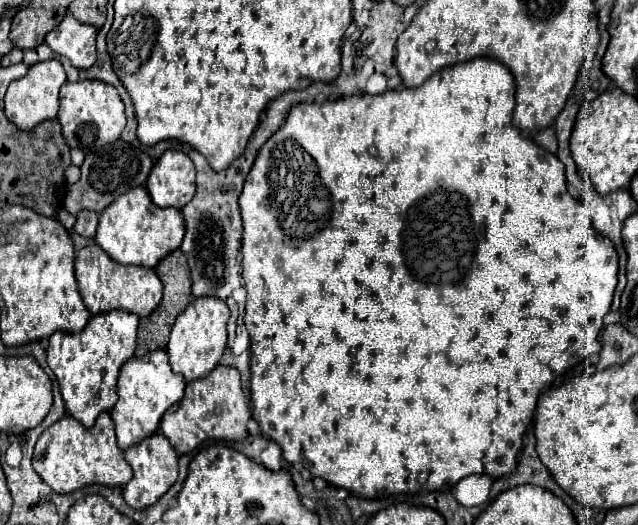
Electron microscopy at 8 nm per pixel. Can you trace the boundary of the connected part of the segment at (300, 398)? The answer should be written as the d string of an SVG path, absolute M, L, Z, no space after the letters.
M478 57L478 59L466 61L466 63L444 67L440 71L436 71L424 85L414 87L414 89L404 87L404 89L386 91L382 95L362 93L362 95L342 97L342 99L324 101L324 103L300 103L290 109L286 123L260 149L252 171L248 173L248 179L244 183L244 191L240 197L242 221L244 221L242 277L244 277L244 287L248 291L244 323L246 323L246 331L250 335L250 351L252 351L252 361L250 361L250 367L252 367L250 391L252 391L252 409L254 409L252 417L260 425L262 435L276 441L282 447L282 457L288 463L300 463L312 477L322 477L326 483L344 487L350 493L356 493L364 499L382 499L382 497L398 495L398 493L416 493L416 491L420 491L422 485L426 485L430 491L442 491L446 485L454 487L460 479L474 475L474 473L490 475L494 479L504 477L504 475L512 473L516 467L516 457L522 449L524 433L526 433L528 423L532 421L536 401L538 401L542 387L552 383L554 377L558 377L568 367L572 367L574 357L578 353L585 358L600 353L602 345L598 341L598 333L602 329L604 315L610 311L612 297L614 297L614 291L618 285L616 251L614 251L612 243L608 239L604 239L602 235L598 235L596 229L592 227L588 207L568 193L562 161L556 155L540 149L530 139L524 139L520 135L520 131L512 127L514 91L516 91L516 83L506 65L502 65L500 61L490 59L490 57Z

